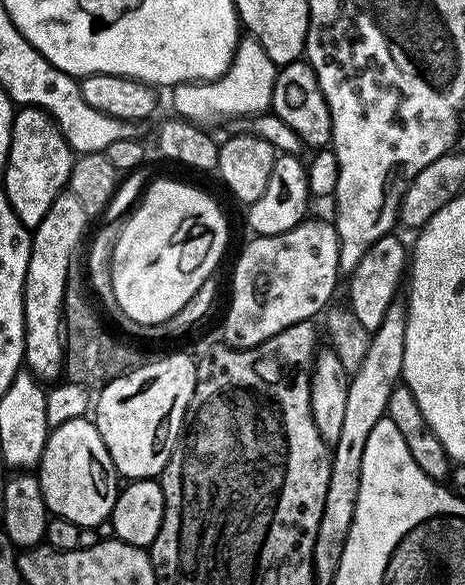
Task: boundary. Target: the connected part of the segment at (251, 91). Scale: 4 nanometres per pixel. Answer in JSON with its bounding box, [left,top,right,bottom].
[171,37,278,125]

